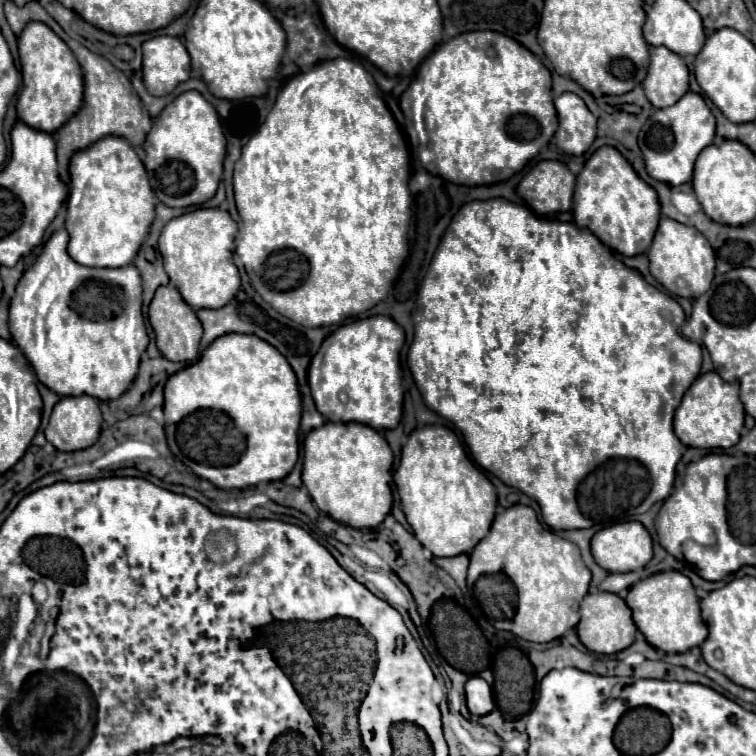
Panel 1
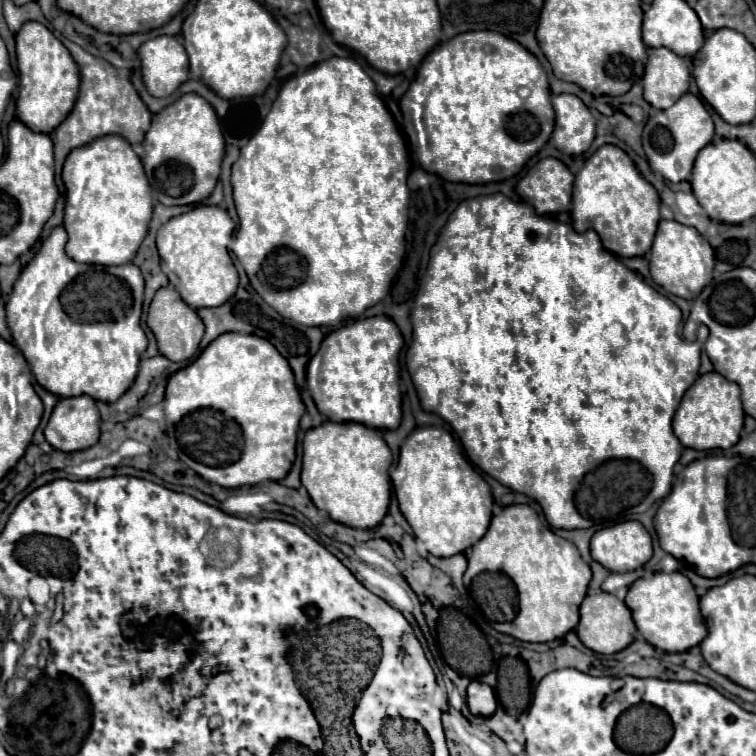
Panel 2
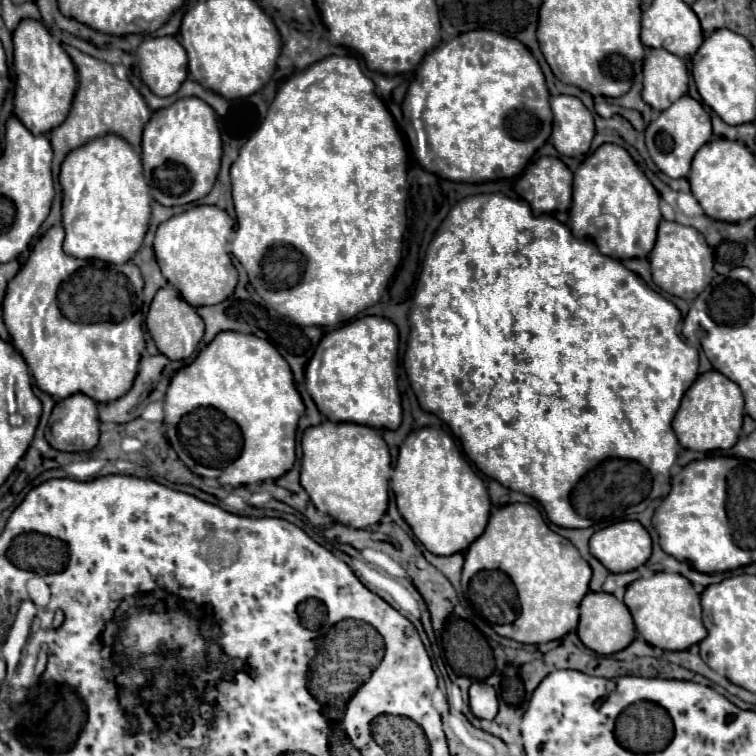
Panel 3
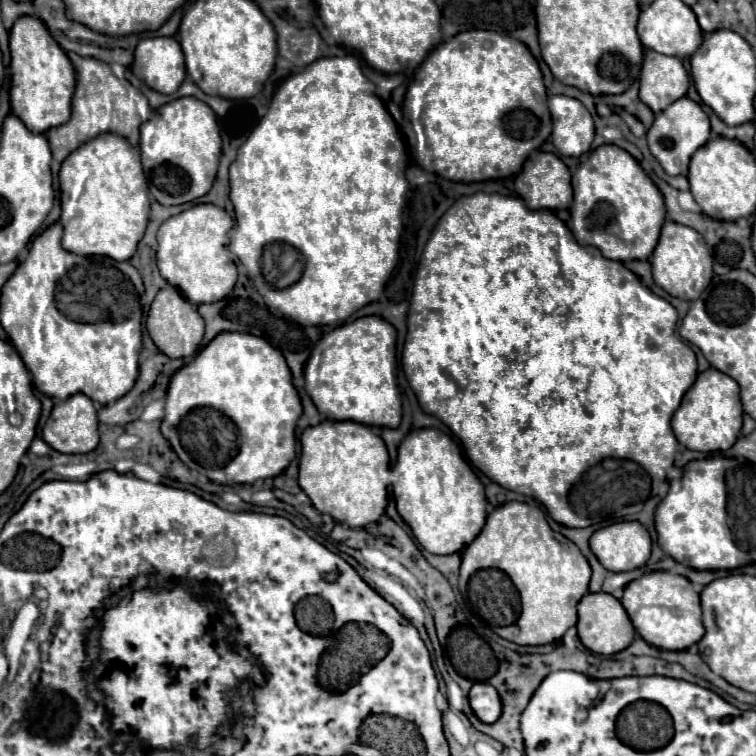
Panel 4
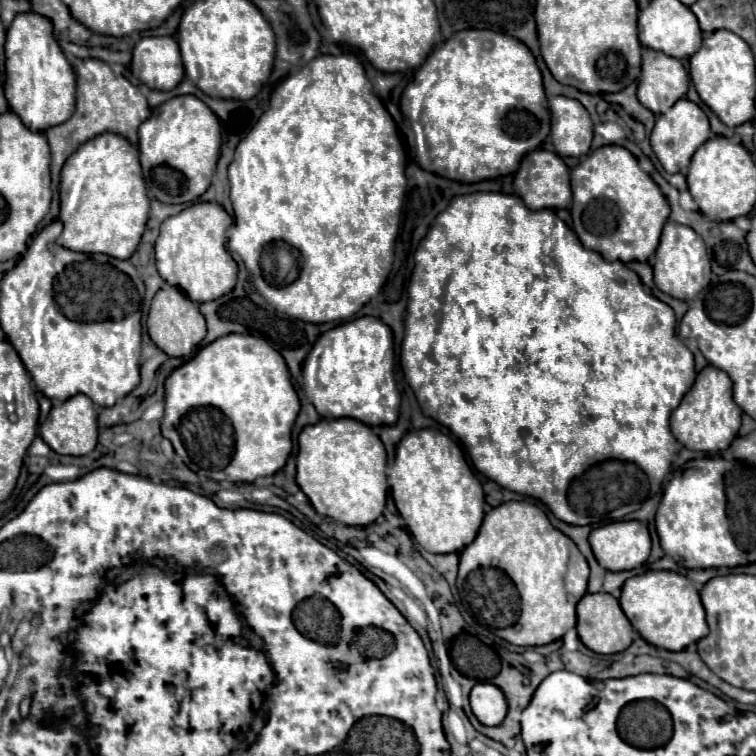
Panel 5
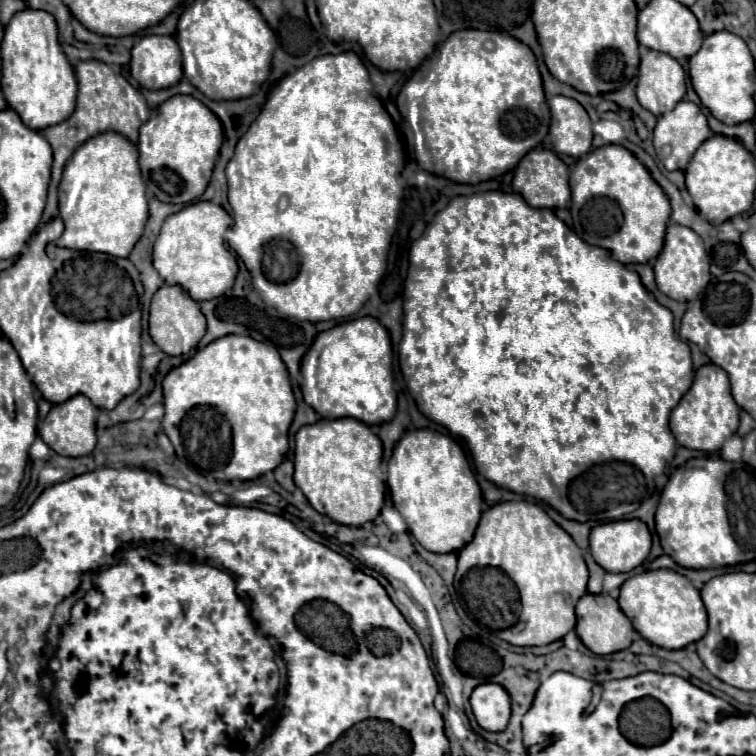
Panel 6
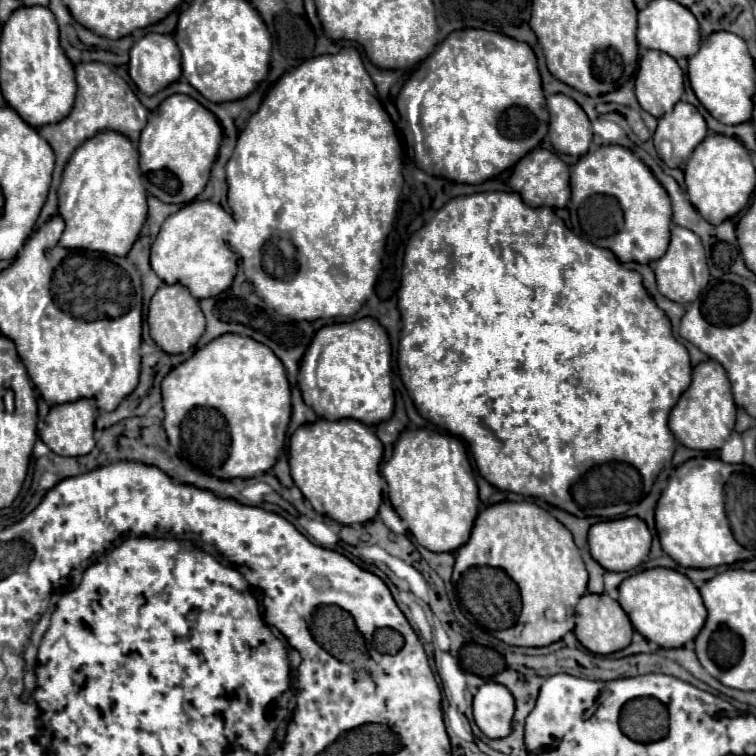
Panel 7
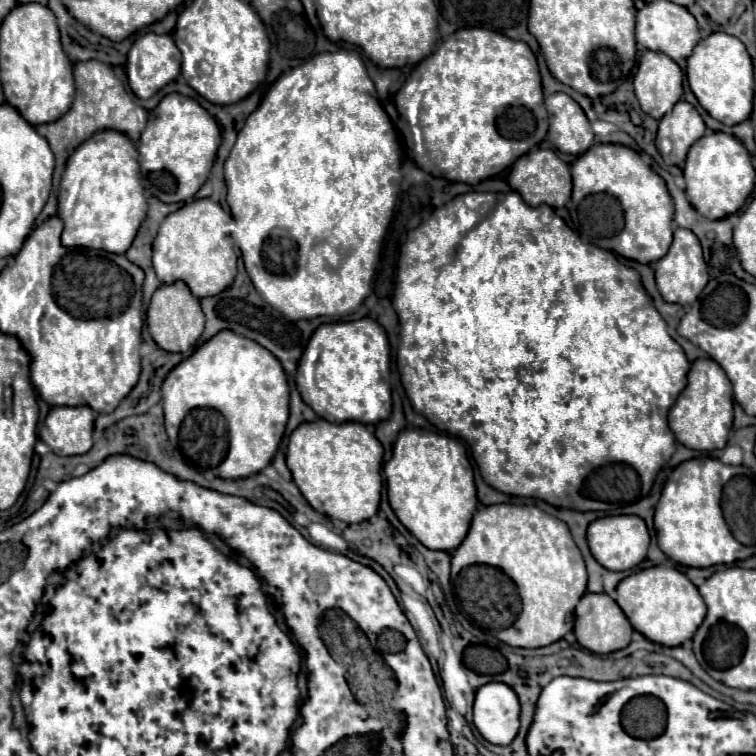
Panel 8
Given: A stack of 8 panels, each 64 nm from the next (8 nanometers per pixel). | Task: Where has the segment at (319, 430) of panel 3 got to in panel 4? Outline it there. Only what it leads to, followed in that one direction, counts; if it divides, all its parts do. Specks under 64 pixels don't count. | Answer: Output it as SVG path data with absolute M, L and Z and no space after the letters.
M330 422L310 426L300 438L300 488L308 494L320 514L332 516L350 528L364 528L376 522L388 504L388 450L372 428L356 422Z

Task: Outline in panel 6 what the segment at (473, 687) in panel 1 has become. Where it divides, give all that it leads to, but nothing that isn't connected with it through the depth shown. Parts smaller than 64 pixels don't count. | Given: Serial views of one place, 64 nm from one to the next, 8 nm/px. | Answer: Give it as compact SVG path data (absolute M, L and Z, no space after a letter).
M480 684L470 696L476 722L490 732L502 732L510 720L510 696L500 684Z

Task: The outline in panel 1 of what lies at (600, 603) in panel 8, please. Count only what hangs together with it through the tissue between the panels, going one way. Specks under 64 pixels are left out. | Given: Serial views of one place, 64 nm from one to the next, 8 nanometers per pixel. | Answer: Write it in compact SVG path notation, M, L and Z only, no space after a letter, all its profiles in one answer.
M594 592L584 596L580 604L580 622L576 626L580 642L596 654L616 654L628 648L636 636L636 624L626 602L612 592Z

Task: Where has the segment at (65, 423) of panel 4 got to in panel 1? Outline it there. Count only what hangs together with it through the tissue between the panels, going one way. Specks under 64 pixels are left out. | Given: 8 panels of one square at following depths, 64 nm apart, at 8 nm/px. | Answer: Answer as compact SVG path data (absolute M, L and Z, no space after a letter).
M64 396L58 400L44 434L58 450L74 452L90 448L100 436L100 426L102 414L96 398Z

